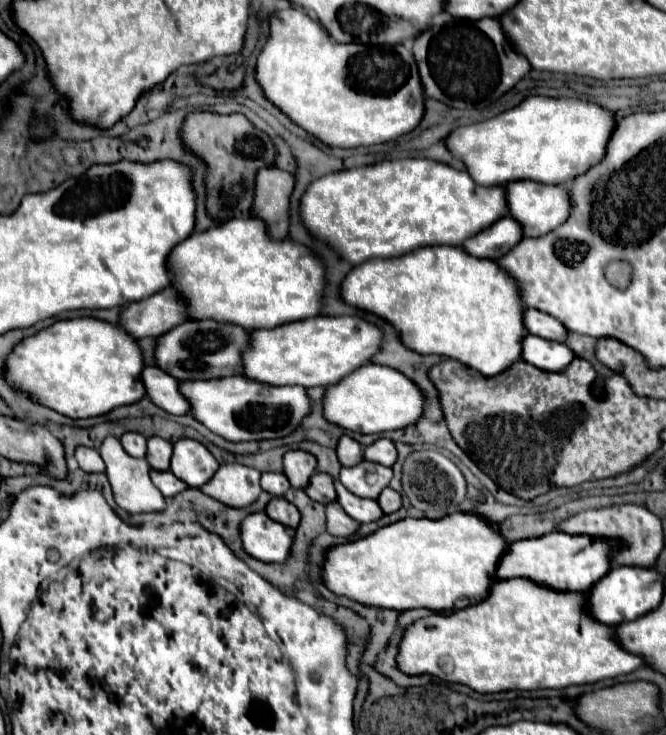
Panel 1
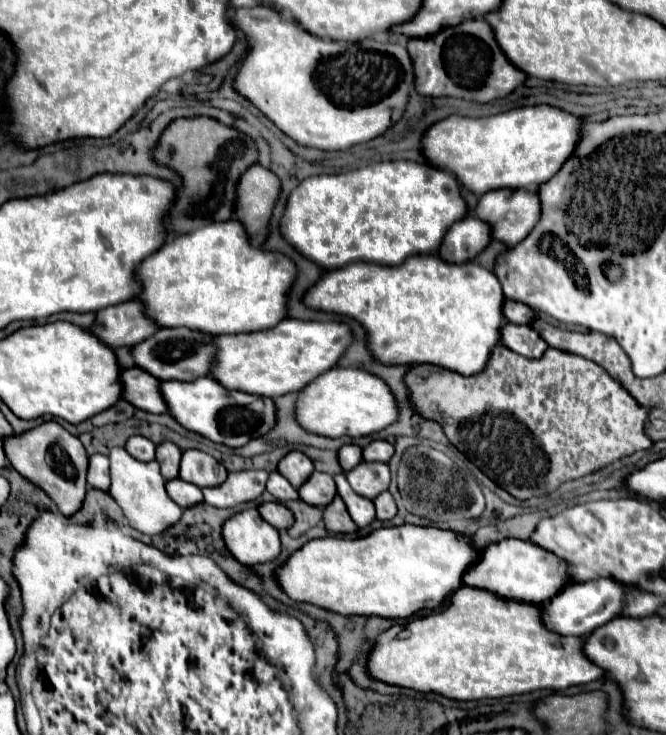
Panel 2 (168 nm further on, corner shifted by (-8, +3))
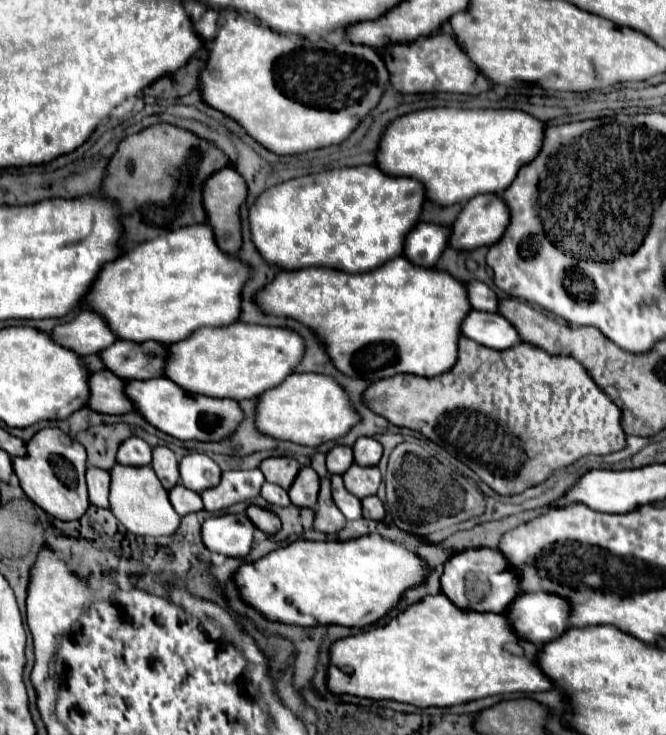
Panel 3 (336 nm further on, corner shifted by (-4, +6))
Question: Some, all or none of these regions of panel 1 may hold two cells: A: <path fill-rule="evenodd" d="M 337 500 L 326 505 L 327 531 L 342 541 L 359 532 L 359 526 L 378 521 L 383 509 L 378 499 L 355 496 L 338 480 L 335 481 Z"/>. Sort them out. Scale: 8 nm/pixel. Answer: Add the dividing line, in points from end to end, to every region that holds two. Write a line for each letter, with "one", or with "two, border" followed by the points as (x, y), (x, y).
A: two, border (335, 501), (348, 513), (361, 524)

